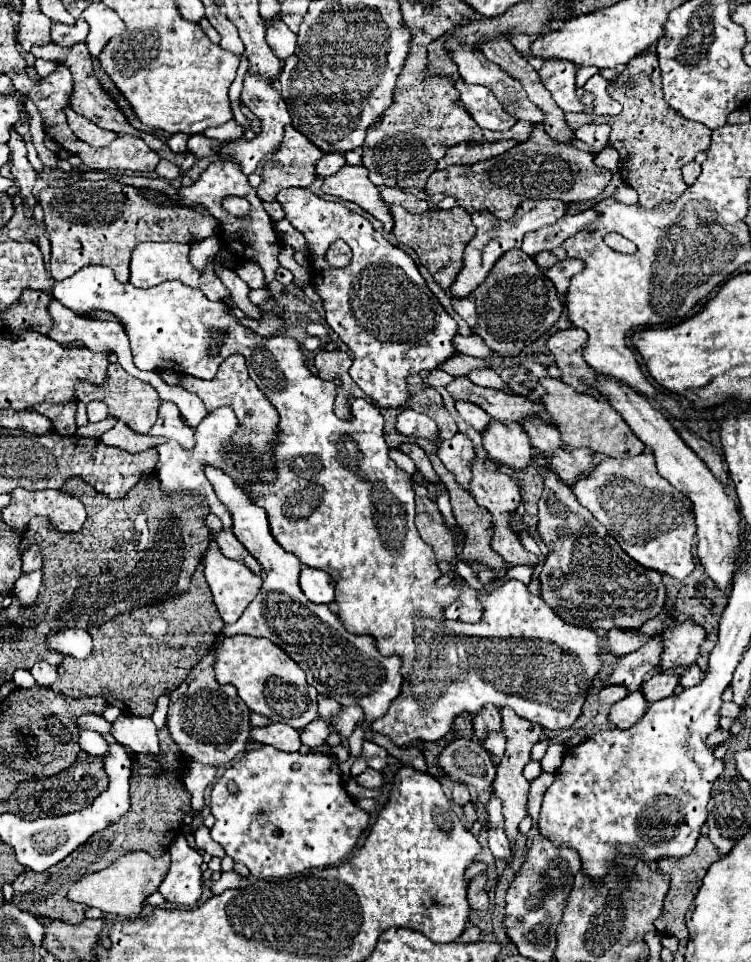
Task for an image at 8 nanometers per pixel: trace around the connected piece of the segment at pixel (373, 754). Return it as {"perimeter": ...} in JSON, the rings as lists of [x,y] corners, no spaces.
{"perimeter":[[[371,741],[363,743],[359,757],[363,757],[367,761],[367,767],[371,767],[371,769],[383,769],[387,765],[387,751]]]}

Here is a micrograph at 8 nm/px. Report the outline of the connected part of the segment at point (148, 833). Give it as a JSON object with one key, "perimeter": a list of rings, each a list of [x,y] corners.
{"perimeter":[[[167,725],[157,731],[161,751],[157,755],[135,755],[131,763],[131,807],[113,825],[105,827],[103,831],[91,835],[87,843],[77,847],[69,857],[61,863],[49,867],[43,873],[25,871],[13,881],[13,903],[35,917],[53,917],[65,923],[81,923],[85,919],[85,905],[73,903],[67,899],[67,889],[79,877],[99,871],[111,865],[117,857],[131,853],[131,851],[145,851],[153,857],[161,857],[177,833],[181,831],[181,823],[185,813],[191,813],[191,793],[183,785],[183,771],[185,771],[185,755],[179,751],[177,743],[171,739]]]}

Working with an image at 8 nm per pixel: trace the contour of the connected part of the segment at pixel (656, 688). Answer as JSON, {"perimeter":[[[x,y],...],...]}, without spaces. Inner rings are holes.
{"perimeter":[[[657,673],[643,683],[641,693],[649,703],[655,703],[659,699],[665,699],[665,697],[673,695],[677,683],[679,683],[679,675],[675,675],[675,673]]]}

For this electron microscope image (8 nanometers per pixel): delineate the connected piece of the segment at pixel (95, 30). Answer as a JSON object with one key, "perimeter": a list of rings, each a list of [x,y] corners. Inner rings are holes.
{"perimeter":[[[96,1],[81,13],[81,17],[89,23],[89,35],[85,39],[85,45],[93,57],[101,53],[101,49],[107,45],[111,37],[121,35],[125,29],[123,21],[117,17],[115,11],[103,4],[96,4]]]}

